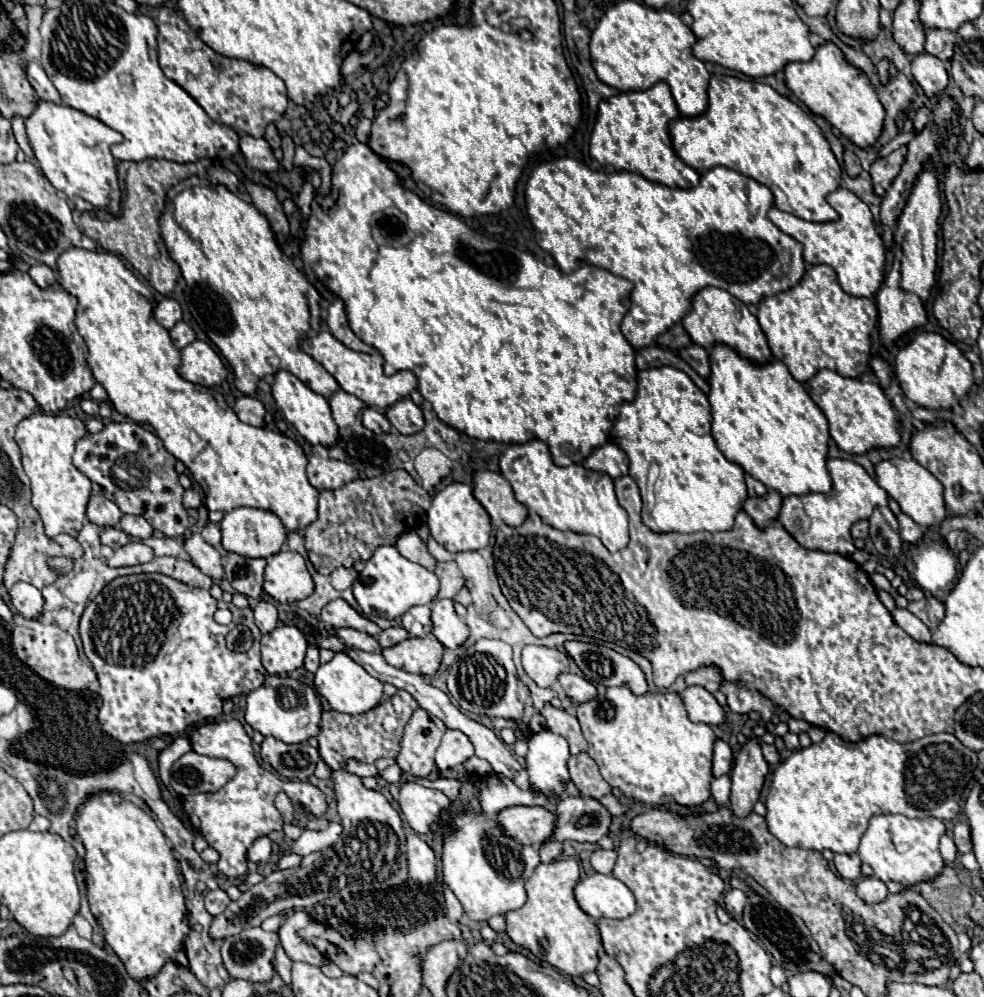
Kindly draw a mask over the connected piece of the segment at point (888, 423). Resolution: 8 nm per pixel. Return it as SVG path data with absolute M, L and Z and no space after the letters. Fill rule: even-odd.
M820 370L806 382L810 398L820 406L830 422L830 436L840 450L864 454L870 448L890 448L900 442L900 426L884 390L874 382L844 378L832 370Z

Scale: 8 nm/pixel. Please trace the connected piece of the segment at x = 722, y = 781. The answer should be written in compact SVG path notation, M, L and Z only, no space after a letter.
M720 776L712 780L712 796L718 804L726 804L730 796L730 776Z

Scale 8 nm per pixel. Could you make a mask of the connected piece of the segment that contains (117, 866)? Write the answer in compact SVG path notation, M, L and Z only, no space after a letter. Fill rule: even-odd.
M98 792L78 808L76 832L86 848L86 888L90 910L96 916L104 940L124 962L128 974L136 980L152 978L166 960L174 960L182 940L188 934L186 900L182 896L182 878L176 870L176 860L166 836L156 822L128 798L118 792Z

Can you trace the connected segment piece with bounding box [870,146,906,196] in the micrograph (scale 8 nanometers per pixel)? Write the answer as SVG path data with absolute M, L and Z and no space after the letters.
M906 146L898 148L896 152L892 152L886 158L878 158L872 168L870 168L870 176L872 176L872 186L874 192L878 196L882 196L886 192L886 188L892 184L892 180L896 178L896 172L900 172L900 164L904 162L904 152Z

